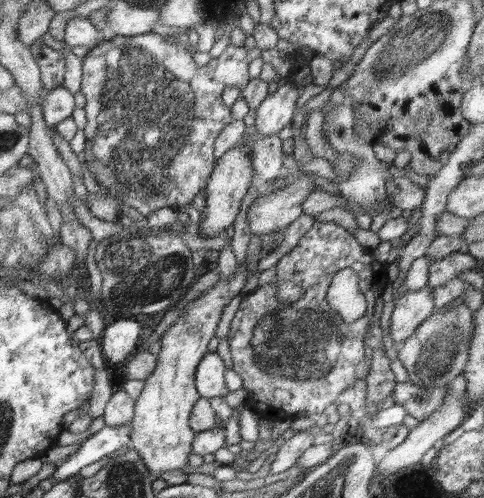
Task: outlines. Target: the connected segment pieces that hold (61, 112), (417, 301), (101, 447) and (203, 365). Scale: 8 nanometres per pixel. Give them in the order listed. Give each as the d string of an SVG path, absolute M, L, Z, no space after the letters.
M60 86L48 91L41 102L44 122L48 127L64 122L74 112L74 94Z
M427 287L417 292L408 291L402 298L395 300L390 320L390 336L394 342L403 343L420 326L421 322L424 322L434 311L439 310L434 305L432 289Z
M132 424L104 426L100 431L89 436L76 452L55 467L51 475L52 482L66 481L70 476L78 474L84 466L98 462L113 451L117 452L122 446L131 446L131 436Z
M209 352L205 355L204 359L200 360L195 375L195 384L198 386L200 396L207 399L225 397L229 392L224 372L226 372L226 366L218 353Z

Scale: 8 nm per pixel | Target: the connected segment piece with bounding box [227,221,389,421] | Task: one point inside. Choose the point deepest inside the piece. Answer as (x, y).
(300, 357)

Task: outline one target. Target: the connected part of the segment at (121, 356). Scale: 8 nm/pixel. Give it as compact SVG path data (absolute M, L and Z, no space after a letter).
M133 317L109 319L102 336L98 339L101 353L107 362L122 362L136 352L142 326Z

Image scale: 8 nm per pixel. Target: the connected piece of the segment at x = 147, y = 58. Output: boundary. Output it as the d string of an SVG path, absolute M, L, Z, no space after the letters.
M153 32L136 36L115 34L113 38L90 49L82 60L81 92L86 98L83 108L87 116L87 122L83 129L86 136L86 147L82 152L82 160L88 165L88 171L92 173L98 185L109 191L111 198L116 198L120 200L120 204L126 204L126 206L136 209L144 217L148 217L149 214L161 208L175 208L179 212L186 204L191 204L200 192L204 192L218 162L216 144L220 144L220 136L224 136L224 132L228 132L228 124L232 124L232 120L234 120L228 104L224 104L224 92L228 92L230 86L236 86L241 91L247 87L247 84L252 80L252 60L261 56L260 52L262 52L262 49L257 46L248 49L245 46L235 46L230 42L220 57L211 59L204 66L198 66L192 59L188 45L190 45L188 34L185 32L179 34L176 42L168 42L164 36Z

